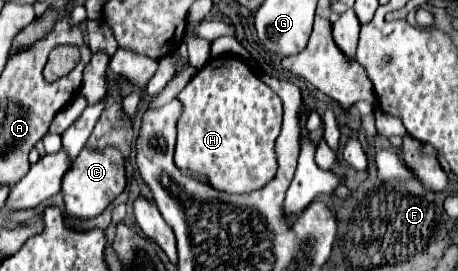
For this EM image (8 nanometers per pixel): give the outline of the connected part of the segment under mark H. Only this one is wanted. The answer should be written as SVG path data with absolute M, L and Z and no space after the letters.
M227 54L209 60L209 64L193 76L193 80L177 94L177 98L183 102L183 114L177 122L179 134L175 146L175 164L183 174L205 178L213 188L229 194L253 192L263 188L275 176L277 158L273 146L281 132L283 102L243 60Z

